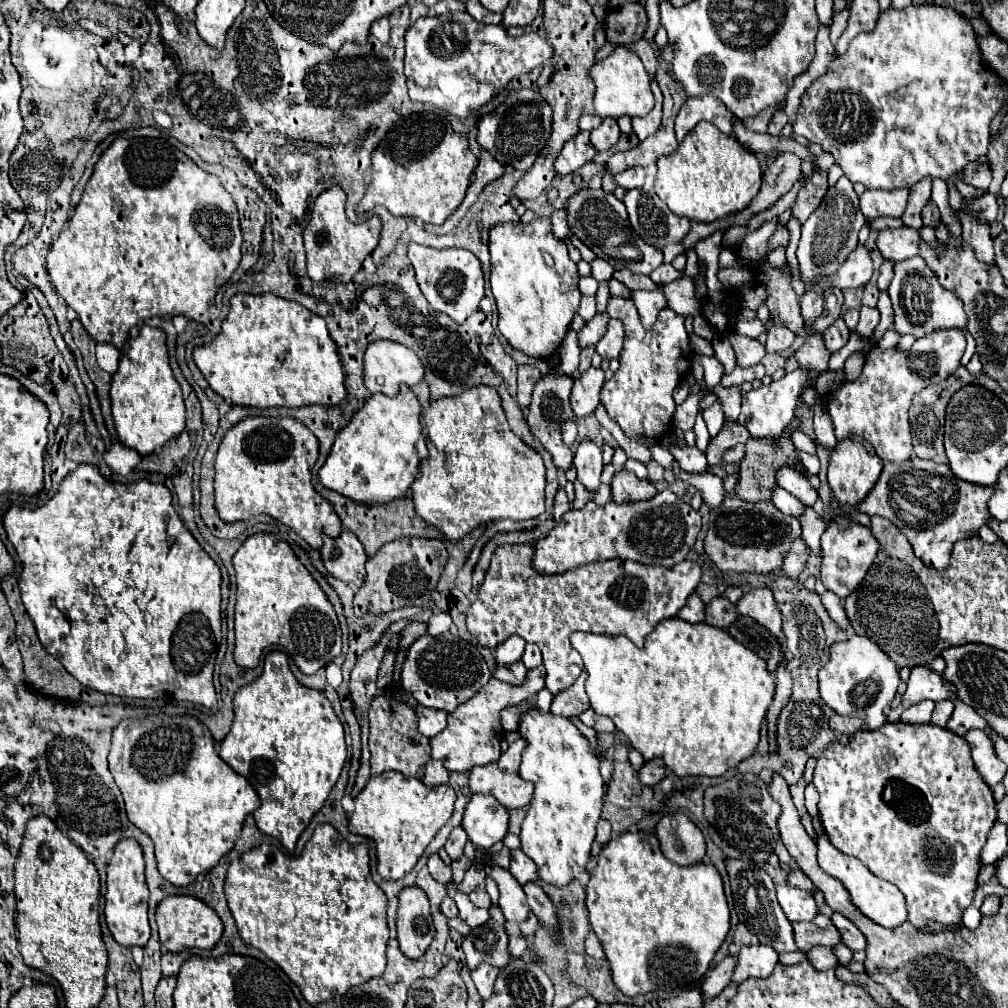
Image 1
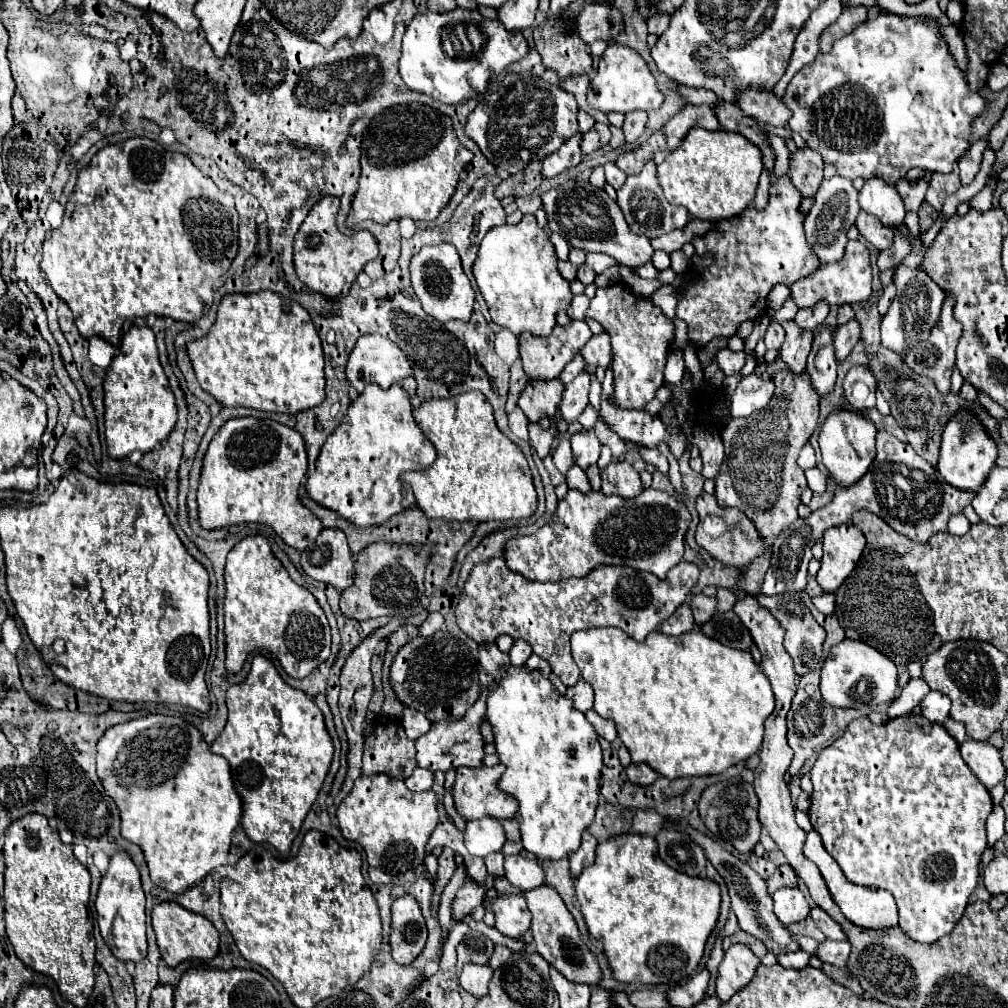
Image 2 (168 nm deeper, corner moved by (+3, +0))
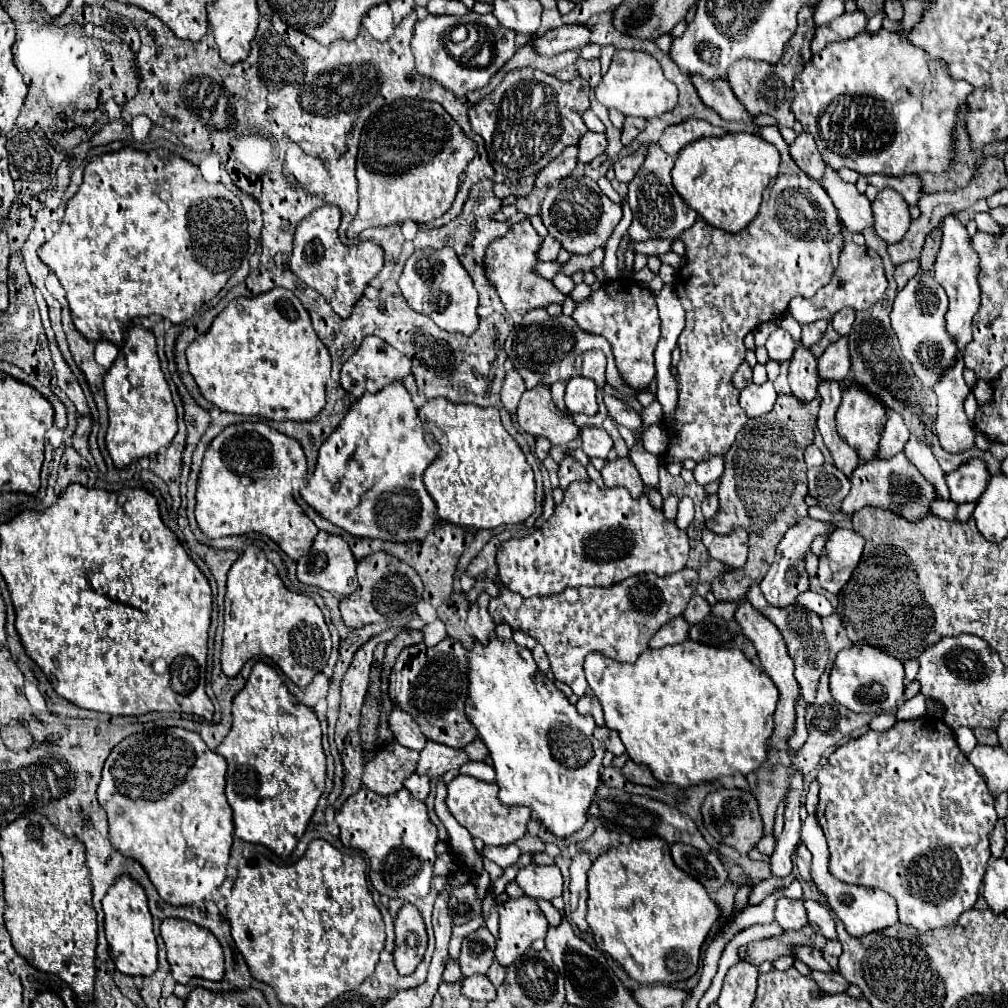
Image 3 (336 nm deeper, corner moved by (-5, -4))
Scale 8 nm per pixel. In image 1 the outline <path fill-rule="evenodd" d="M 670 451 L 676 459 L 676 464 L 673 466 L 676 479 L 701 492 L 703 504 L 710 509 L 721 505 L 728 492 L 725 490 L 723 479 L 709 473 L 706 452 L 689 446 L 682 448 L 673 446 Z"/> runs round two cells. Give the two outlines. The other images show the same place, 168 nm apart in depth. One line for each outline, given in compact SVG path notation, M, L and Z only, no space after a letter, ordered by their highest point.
M676 447L670 448L671 453L676 459L676 464L689 475L709 473L709 465L707 463L706 452L702 452L697 447L690 448Z
M675 464L673 467L676 479L681 480L686 485L695 487L701 492L703 504L706 504L710 509L721 505L728 495L728 492L725 490L723 479L719 476L710 473L689 475L685 473L680 465Z

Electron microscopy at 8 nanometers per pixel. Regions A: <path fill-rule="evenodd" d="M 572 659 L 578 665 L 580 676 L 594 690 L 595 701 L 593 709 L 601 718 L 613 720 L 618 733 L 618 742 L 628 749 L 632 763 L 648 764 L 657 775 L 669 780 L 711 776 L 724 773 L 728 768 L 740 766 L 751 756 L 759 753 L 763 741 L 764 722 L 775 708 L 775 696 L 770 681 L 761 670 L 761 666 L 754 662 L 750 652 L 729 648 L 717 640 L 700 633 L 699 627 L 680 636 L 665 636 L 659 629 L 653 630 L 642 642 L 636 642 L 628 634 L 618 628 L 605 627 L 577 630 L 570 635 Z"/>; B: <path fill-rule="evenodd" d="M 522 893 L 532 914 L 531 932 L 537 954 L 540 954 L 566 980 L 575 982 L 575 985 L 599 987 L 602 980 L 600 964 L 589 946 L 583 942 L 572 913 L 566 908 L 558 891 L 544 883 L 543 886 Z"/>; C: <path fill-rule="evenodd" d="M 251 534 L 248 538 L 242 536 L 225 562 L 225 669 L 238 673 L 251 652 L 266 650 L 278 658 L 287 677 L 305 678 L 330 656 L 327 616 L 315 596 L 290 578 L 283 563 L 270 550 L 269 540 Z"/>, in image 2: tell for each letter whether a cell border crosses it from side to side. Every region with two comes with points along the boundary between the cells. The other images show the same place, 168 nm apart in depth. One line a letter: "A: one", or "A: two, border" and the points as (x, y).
A: one
B: one
C: one

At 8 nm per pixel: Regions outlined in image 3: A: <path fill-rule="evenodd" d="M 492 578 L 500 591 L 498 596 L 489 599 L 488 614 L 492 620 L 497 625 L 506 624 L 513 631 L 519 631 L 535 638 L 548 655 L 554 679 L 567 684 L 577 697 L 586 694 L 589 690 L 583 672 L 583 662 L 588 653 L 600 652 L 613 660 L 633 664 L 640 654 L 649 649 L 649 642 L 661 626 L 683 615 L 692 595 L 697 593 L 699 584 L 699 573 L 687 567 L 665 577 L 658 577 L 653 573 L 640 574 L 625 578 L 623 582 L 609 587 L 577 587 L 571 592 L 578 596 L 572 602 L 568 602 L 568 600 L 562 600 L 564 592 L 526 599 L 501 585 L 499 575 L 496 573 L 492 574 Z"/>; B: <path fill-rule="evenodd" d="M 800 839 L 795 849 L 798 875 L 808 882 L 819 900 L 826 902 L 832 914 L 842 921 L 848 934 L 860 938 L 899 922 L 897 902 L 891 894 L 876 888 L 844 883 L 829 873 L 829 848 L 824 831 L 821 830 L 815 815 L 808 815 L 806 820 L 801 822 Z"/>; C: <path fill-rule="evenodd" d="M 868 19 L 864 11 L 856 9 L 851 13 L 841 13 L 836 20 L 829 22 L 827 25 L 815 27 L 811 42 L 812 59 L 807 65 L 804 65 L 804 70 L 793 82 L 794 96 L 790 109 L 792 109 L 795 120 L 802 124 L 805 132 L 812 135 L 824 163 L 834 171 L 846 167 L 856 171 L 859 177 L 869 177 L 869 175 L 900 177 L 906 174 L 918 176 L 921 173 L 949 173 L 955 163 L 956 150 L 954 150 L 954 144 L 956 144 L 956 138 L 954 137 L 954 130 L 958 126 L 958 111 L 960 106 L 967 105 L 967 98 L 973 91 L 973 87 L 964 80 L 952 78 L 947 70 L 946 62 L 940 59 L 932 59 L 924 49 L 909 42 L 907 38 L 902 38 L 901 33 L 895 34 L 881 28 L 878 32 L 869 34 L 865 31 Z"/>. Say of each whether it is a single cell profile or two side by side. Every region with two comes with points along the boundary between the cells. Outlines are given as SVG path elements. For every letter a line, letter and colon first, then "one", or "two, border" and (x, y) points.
A: one
B: two, border (800, 841), (810, 853), (811, 878), (826, 901)
C: two, border (864, 31), (860, 31), (854, 37), (832, 41), (813, 55)

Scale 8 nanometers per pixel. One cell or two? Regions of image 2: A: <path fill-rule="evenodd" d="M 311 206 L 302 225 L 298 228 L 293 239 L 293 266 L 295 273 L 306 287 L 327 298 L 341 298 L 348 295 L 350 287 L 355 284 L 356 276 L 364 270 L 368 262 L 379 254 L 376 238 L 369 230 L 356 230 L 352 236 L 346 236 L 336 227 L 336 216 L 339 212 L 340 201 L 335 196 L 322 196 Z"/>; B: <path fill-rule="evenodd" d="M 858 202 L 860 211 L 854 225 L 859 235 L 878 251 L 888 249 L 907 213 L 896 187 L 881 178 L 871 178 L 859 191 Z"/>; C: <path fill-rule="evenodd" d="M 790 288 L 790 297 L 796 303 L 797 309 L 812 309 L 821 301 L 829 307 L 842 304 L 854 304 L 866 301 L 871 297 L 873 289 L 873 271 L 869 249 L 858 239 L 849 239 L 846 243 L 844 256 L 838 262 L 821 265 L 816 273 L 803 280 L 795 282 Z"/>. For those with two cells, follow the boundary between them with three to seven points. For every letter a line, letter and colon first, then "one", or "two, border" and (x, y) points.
A: one
B: two, border (860, 209), (872, 213), (885, 225), (895, 230)
C: one

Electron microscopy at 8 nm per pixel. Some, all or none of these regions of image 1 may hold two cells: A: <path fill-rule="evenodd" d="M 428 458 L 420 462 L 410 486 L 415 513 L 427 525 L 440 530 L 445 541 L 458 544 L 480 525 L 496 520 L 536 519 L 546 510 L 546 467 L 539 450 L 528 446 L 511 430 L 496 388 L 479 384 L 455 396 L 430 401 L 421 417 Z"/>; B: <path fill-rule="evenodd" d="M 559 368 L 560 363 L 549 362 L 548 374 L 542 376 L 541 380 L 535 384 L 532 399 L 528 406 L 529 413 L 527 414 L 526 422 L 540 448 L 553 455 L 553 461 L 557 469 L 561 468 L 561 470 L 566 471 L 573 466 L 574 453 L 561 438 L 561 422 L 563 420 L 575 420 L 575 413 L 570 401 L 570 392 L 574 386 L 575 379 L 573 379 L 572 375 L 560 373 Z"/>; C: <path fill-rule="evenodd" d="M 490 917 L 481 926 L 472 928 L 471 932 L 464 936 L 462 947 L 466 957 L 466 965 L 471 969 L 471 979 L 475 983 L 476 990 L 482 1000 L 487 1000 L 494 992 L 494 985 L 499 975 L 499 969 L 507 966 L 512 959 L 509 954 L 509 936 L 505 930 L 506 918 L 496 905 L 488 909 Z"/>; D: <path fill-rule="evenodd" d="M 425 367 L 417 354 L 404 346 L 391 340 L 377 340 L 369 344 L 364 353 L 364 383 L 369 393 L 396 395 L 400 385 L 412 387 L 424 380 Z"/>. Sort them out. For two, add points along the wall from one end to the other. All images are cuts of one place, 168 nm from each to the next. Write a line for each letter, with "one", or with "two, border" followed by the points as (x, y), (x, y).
A: one
B: one
C: two, border (499, 968), (490, 963), (481, 962), (471, 971)
D: one

